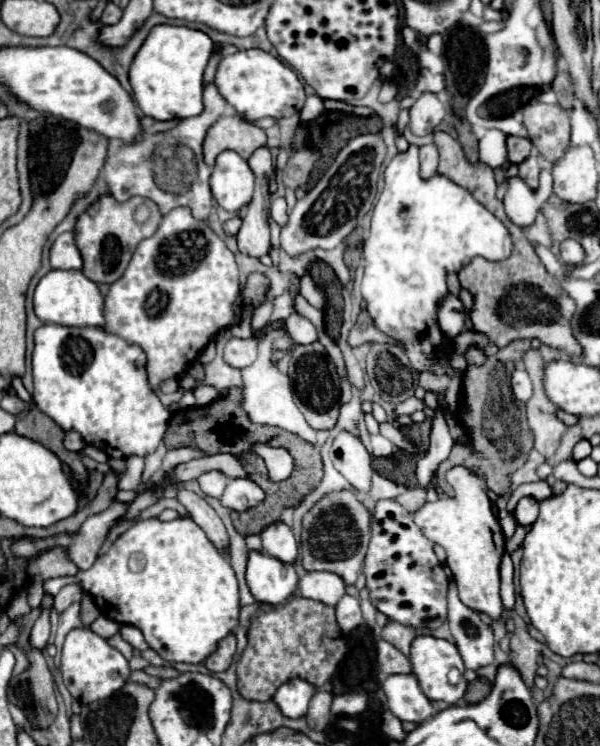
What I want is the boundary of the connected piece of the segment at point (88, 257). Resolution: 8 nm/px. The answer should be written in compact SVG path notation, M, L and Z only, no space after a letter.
M109 194L103 200L95 200L87 212L83 212L75 224L77 246L83 256L83 274L95 284L113 284L119 280L137 248L137 244L149 238L161 222L159 208L147 198L131 198L119 204Z

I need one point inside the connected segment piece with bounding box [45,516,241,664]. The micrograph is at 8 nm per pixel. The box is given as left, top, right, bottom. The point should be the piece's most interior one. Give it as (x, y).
(166, 578)

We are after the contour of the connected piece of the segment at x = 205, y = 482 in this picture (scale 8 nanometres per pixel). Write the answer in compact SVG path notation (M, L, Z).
M211 470L211 472L205 472L197 478L201 490L207 494L207 496L213 496L213 498L219 498L221 492L225 490L225 486L229 484L229 478L223 474L223 472L217 472L217 470Z

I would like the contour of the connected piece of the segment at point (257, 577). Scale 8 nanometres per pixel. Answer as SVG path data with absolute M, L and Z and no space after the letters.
M251 552L247 564L247 586L259 604L287 604L297 592L299 580L291 564L281 564L263 552Z

